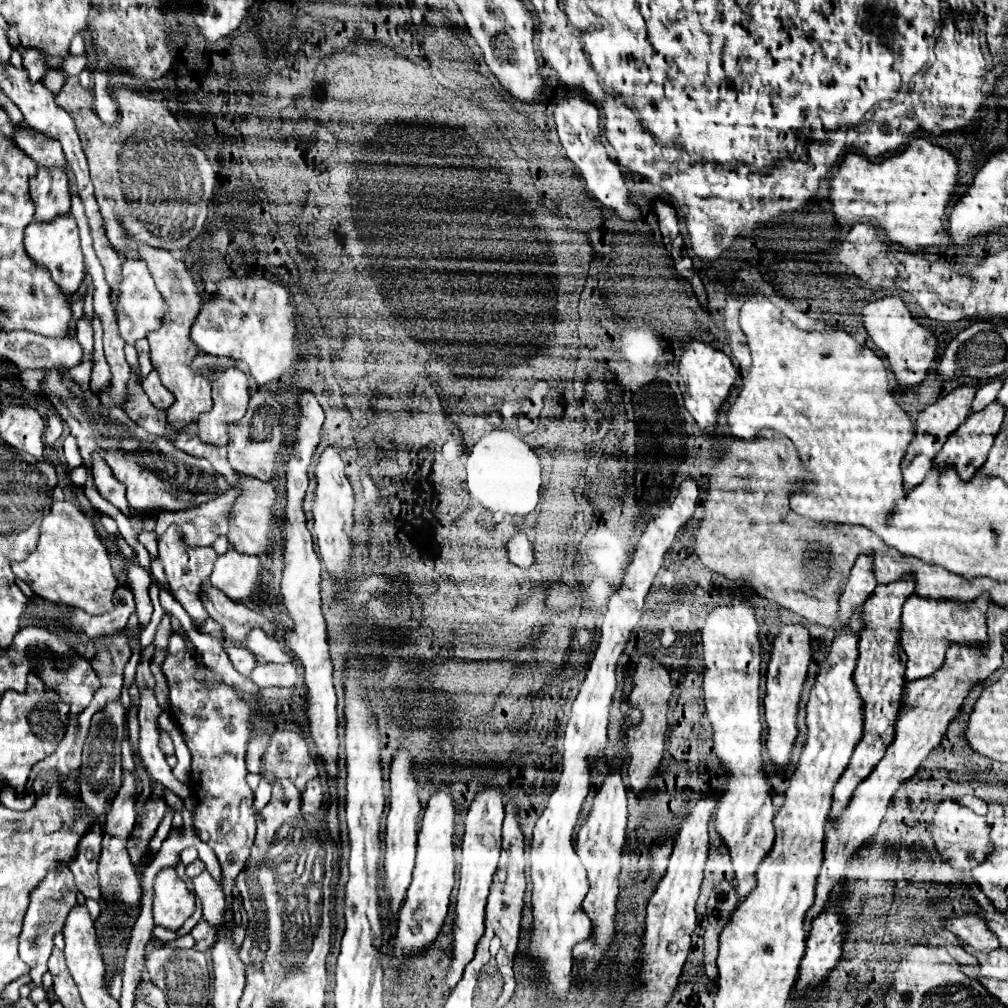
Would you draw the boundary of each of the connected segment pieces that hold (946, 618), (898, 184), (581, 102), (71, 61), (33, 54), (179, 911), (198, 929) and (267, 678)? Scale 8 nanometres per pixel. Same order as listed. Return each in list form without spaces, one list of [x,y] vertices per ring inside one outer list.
[[[912,593],[904,603],[902,613],[902,647],[908,655],[906,681],[914,681],[918,677],[928,677],[938,671],[944,663],[944,653],[950,643],[974,643],[978,639],[986,639],[986,609],[988,605],[976,605],[988,601],[990,595],[982,593],[970,605],[958,605],[954,599],[926,599]]]
[[[918,137],[908,143],[908,147],[884,161],[870,161],[864,155],[858,153],[846,153],[838,171],[830,179],[830,191],[828,201],[832,203],[832,211],[836,219],[864,219],[872,221],[874,227],[886,231],[888,241],[900,243],[902,247],[910,251],[930,251],[930,253],[944,253],[950,245],[940,243],[940,235],[946,237],[944,221],[948,217],[952,191],[958,181],[958,161],[952,153],[934,147],[926,139]]]
[[[580,95],[560,97],[560,99],[556,99],[554,121],[556,121],[556,131],[560,137],[560,143],[568,155],[568,159],[580,169],[592,197],[598,199],[602,205],[614,209],[616,215],[626,223],[636,223],[638,219],[642,219],[640,207],[628,201],[626,183],[624,183],[624,177],[622,177],[618,165],[610,161],[610,157],[606,155],[606,147],[600,141],[600,127],[598,127],[600,113],[598,113],[596,105]]]
[[[68,55],[68,57],[62,61],[62,65],[60,65],[58,69],[60,69],[64,75],[78,75],[78,73],[86,67],[86,63],[88,63],[86,55],[80,55],[80,57]]]
[[[26,49],[22,53],[22,65],[24,69],[28,71],[30,79],[34,79],[36,83],[40,83],[48,71],[48,65],[46,65],[46,57],[40,53],[40,51],[32,51],[32,49]]]
[[[164,869],[154,879],[154,923],[170,931],[178,931],[194,913],[194,895],[188,893],[184,881],[174,869]]]
[[[200,921],[192,931],[190,935],[194,937],[194,949],[196,951],[208,951],[210,947],[214,947],[216,939],[218,939],[218,931],[214,927],[210,927],[206,921]]]
[[[260,663],[256,667],[256,671],[252,671],[250,679],[258,685],[258,687],[294,687],[298,683],[302,683],[302,675],[300,675],[300,667],[292,665],[292,663]]]

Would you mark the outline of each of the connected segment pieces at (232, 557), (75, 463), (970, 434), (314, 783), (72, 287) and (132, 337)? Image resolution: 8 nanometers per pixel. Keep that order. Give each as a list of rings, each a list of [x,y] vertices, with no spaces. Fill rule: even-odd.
[[[228,547],[228,551],[214,561],[210,581],[212,587],[224,591],[230,599],[246,601],[254,593],[254,587],[258,583],[258,571],[260,571],[258,557],[244,555],[238,553],[234,547]]]
[[[68,435],[64,439],[64,455],[67,460],[67,468],[66,468],[66,477],[63,480],[64,485],[70,485],[71,481],[69,478],[69,474],[77,467],[79,467],[82,463],[82,458],[80,456],[80,452],[78,447],[76,447],[76,439],[72,437],[72,435]]]
[[[990,403],[986,409],[982,409],[982,411],[978,411],[978,413],[972,413],[972,415],[966,419],[966,423],[964,423],[956,433],[952,433],[952,435],[948,437],[948,443],[946,443],[946,445],[942,447],[942,451],[936,455],[932,467],[942,469],[942,467],[946,467],[946,465],[952,465],[952,467],[956,467],[956,473],[958,473],[958,477],[960,477],[962,481],[970,481],[970,479],[976,475],[976,471],[984,465],[984,461],[986,461],[986,457],[988,457],[988,451],[990,451],[990,447],[992,447],[992,443],[994,443],[994,437],[996,437],[998,429],[1000,429],[1002,417],[1004,417],[1004,407],[1000,407],[998,403]]]
[[[312,779],[306,787],[306,791],[302,793],[302,813],[312,813],[316,815],[324,805],[324,787],[320,783],[320,779]]]
[[[66,215],[64,219],[56,219],[56,223],[30,223],[24,231],[24,249],[38,265],[48,267],[52,281],[58,285],[60,293],[72,295],[78,291],[84,279],[84,257],[80,249],[78,225],[76,221]]]
[[[126,259],[122,263],[122,281],[118,287],[118,303],[114,305],[114,311],[118,317],[120,335],[126,343],[134,345],[138,339],[146,337],[146,333],[156,331],[156,327],[160,327],[160,319],[164,317],[164,299],[156,291],[148,267],[144,267],[144,263],[140,263],[138,259]]]

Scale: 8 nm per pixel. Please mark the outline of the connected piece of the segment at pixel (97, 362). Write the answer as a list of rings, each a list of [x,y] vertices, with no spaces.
[[[96,313],[94,314],[92,327],[94,332],[95,351],[93,353],[94,366],[92,368],[92,383],[90,383],[90,387],[92,387],[92,391],[98,391],[100,387],[106,387],[106,385],[110,383],[110,367],[108,367],[103,349],[102,323]]]

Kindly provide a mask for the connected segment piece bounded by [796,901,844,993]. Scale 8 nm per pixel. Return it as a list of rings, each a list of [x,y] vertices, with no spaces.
[[[832,901],[832,905],[828,905],[826,911],[812,921],[812,935],[806,943],[806,955],[796,983],[802,993],[806,993],[808,987],[820,985],[840,961],[844,921],[838,915],[838,909],[838,903]]]

